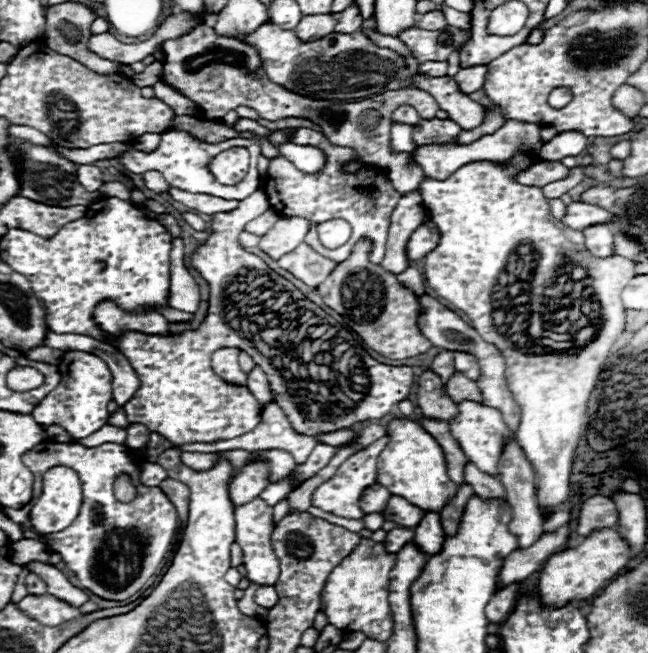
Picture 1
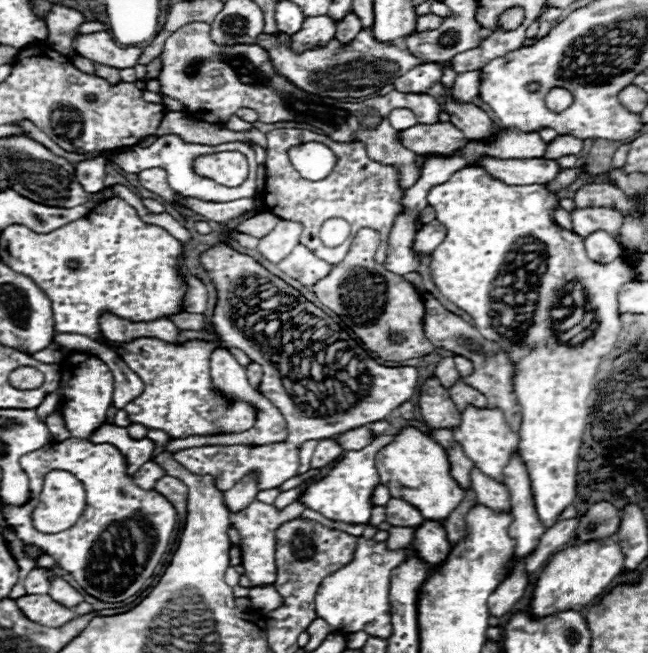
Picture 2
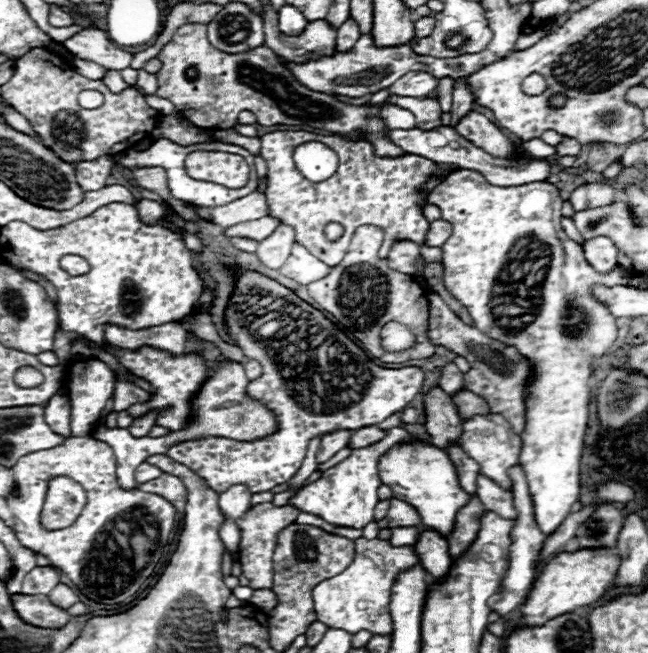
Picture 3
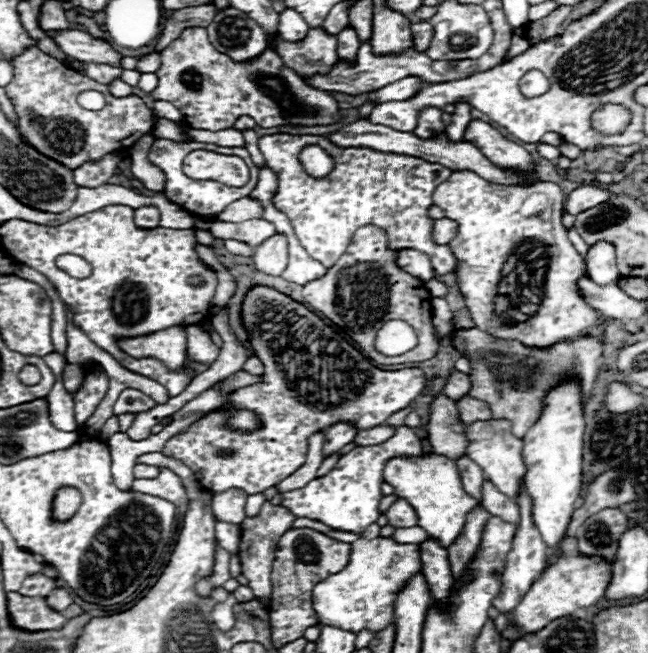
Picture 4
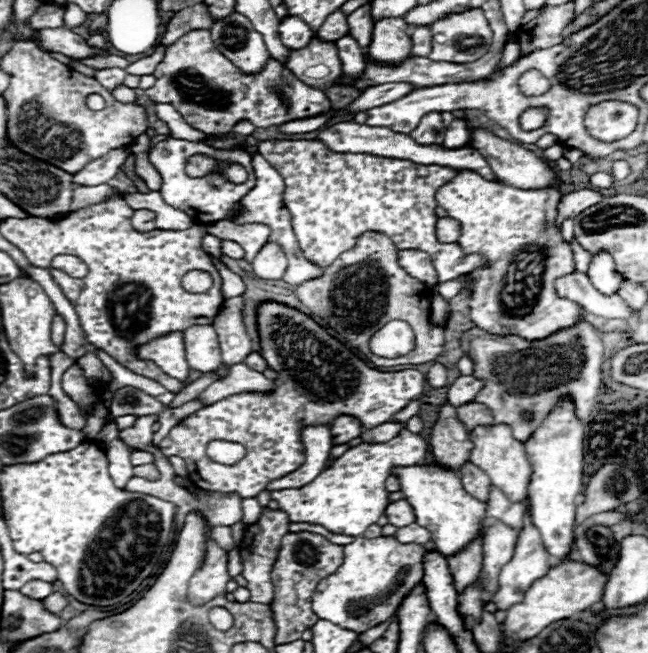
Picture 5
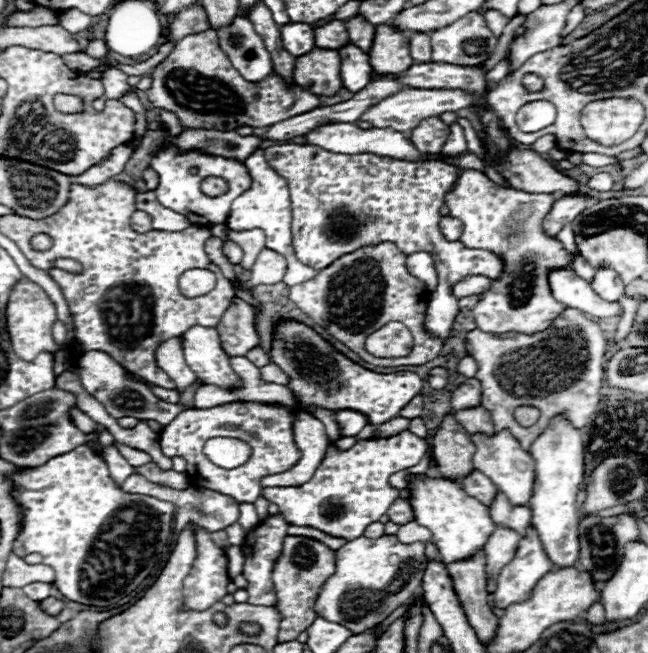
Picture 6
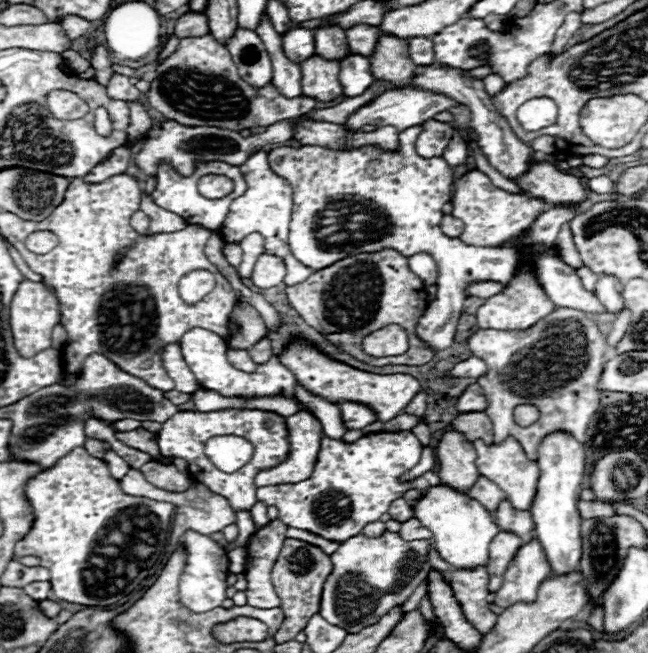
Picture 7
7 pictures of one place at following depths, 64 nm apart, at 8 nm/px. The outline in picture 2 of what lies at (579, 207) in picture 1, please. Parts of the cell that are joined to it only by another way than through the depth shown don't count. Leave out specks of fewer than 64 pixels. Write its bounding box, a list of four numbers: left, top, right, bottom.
[570,208,624,238]

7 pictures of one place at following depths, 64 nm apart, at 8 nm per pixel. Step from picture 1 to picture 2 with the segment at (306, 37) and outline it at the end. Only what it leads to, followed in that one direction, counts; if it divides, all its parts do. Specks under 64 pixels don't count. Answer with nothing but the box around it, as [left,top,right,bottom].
[290,16,336,50]

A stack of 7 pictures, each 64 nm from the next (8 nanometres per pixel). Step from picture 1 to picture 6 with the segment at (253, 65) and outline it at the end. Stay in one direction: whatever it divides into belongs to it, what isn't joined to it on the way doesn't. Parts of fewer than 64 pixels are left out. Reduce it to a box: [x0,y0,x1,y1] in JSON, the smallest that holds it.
[146,28,450,154]

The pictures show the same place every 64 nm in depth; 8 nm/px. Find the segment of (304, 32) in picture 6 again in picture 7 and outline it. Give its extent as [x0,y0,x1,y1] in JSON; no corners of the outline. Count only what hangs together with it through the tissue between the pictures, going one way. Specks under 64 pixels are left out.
[282,28,314,64]

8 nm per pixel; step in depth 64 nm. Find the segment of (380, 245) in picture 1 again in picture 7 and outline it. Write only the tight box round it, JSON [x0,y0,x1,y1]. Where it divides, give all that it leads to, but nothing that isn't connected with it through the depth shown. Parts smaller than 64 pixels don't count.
[268,126,522,352]

